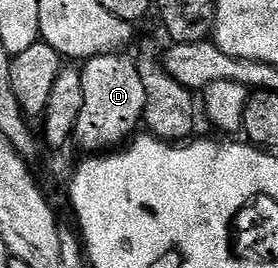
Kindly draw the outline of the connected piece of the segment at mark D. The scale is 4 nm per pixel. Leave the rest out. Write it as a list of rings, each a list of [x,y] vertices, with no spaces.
[[[116,52],[86,59],[81,66],[81,89],[85,91],[85,104],[81,107],[81,116],[77,116],[73,142],[87,150],[83,152],[103,152],[118,147],[138,131],[135,129],[140,129],[145,112],[145,84],[141,80],[138,61],[132,55],[130,58],[127,52]]]

